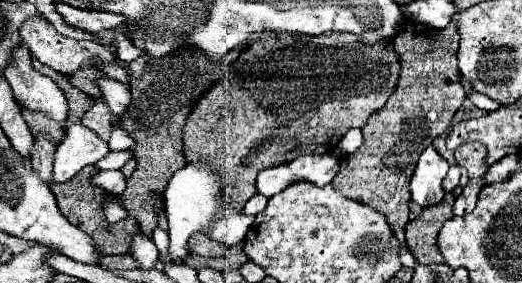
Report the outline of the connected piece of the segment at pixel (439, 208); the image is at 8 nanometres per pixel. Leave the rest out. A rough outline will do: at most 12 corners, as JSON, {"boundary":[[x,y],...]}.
{"boundary":[[455,195],[425,207],[405,225],[409,251],[421,265],[445,263],[437,235],[453,217]]}

